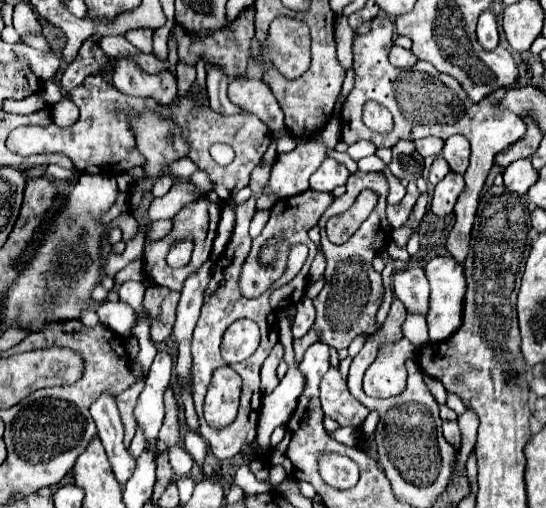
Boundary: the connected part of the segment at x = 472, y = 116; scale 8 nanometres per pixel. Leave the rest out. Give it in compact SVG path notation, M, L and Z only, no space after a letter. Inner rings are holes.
M376 16L370 22L370 30L366 34L356 34L352 44L354 54L354 88L346 96L346 102L340 112L340 136L346 144L354 144L356 140L370 140L376 144L376 148L392 148L400 140L418 140L426 136L438 136L442 140L460 134L468 138L472 146L472 158L470 166L464 174L466 190L460 194L454 216L456 224L448 234L446 250L452 254L452 258L458 264L464 264L468 246L470 246L470 232L474 226L476 210L478 210L478 198L484 186L484 180L494 164L494 156L504 150L506 146L520 140L520 136L526 130L526 124L522 118L512 114L510 110L500 106L500 100L504 98L504 90L496 90L488 98L484 98L480 104L474 104L470 98L466 98L464 92L454 94L450 88L446 88L442 82L436 80L436 68L428 62L418 62L410 70L400 70L390 66L388 52L392 48L392 36L394 36L394 22L386 16ZM366 100L376 100L378 104L386 106L394 118L394 126L390 132L372 132L362 122L362 104Z

